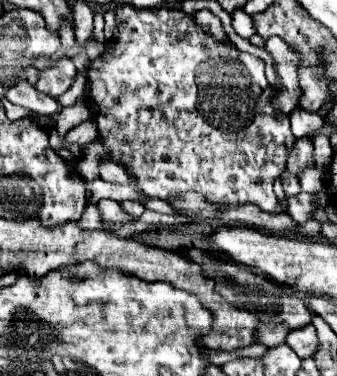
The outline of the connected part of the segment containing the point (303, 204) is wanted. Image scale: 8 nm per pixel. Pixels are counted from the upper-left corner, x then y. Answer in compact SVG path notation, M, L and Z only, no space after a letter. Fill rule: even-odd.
M301 192L297 196L287 198L287 212L297 224L303 224L303 222L311 220L315 210L317 210L317 204L315 204L315 198L311 194Z

